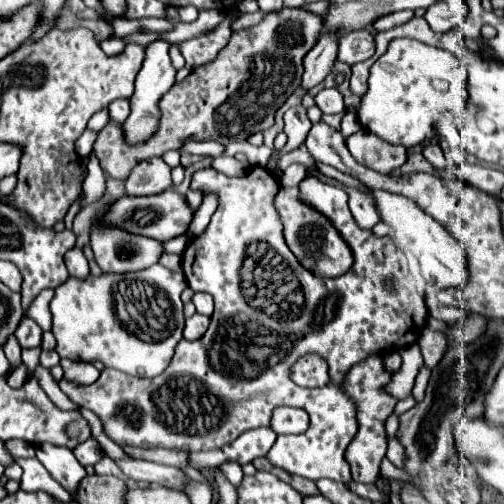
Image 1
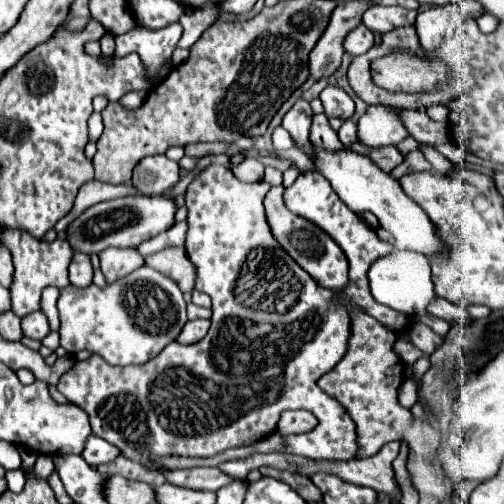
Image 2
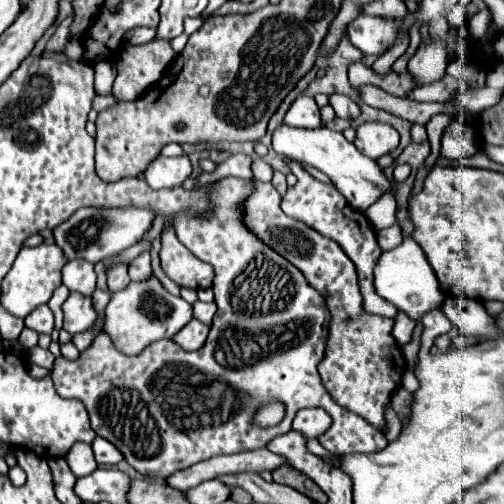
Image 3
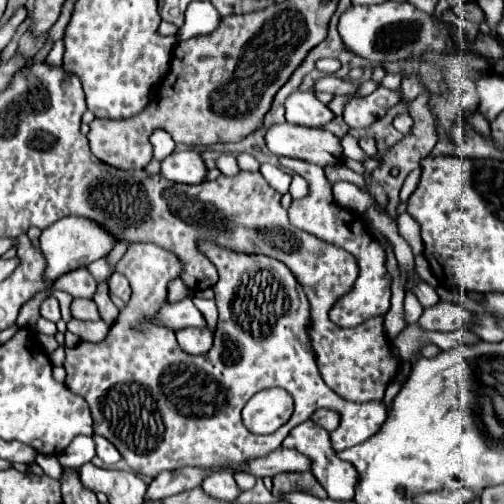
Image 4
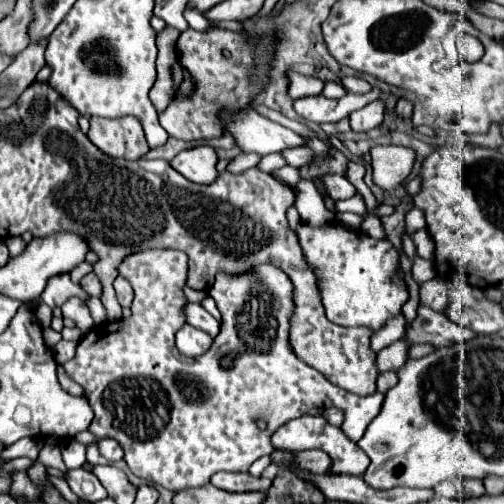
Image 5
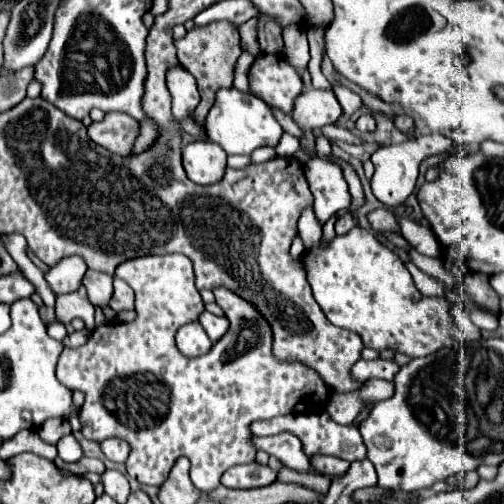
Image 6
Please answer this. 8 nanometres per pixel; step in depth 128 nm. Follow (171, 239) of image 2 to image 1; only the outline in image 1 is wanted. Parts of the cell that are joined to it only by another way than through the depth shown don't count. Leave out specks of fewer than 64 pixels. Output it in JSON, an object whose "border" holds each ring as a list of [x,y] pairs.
{"border":[[[186,234],[176,236],[176,238],[168,240],[168,242],[164,242],[164,250],[166,252],[174,252],[174,254],[182,254],[186,246],[188,246],[188,236]]]}

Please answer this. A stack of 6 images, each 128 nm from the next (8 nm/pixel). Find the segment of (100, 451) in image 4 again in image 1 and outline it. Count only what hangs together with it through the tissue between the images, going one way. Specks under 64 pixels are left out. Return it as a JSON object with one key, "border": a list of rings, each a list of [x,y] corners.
{"border":[[[88,438],[86,442],[78,444],[72,452],[74,452],[76,460],[78,460],[82,466],[94,466],[98,460],[102,460],[100,450],[98,450],[98,442],[96,442],[94,438]]]}

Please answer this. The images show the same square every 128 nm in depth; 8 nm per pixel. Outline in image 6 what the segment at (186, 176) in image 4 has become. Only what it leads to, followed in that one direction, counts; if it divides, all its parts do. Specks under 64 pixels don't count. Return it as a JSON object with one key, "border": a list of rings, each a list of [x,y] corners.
{"border":[[[192,142],[182,148],[182,166],[196,184],[216,184],[226,170],[226,152],[214,142]]]}

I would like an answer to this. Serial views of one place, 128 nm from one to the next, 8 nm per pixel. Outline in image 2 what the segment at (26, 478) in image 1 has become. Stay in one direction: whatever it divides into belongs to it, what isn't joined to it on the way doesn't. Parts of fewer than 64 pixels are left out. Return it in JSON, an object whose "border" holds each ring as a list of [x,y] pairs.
{"border":[[[38,456],[36,464],[34,464],[34,468],[32,468],[32,472],[34,472],[38,478],[42,478],[42,480],[48,480],[48,476],[52,474],[52,470],[54,470],[54,466],[52,466],[52,458],[50,458],[50,456]]]}

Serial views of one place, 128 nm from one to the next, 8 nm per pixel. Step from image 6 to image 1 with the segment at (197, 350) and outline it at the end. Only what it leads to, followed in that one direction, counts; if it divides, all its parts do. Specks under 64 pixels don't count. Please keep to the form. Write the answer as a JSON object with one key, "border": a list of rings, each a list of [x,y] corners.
{"border":[[[194,314],[192,318],[186,320],[186,328],[184,328],[184,338],[186,340],[196,340],[200,336],[204,336],[204,332],[208,330],[210,318],[202,316],[202,314]]]}

